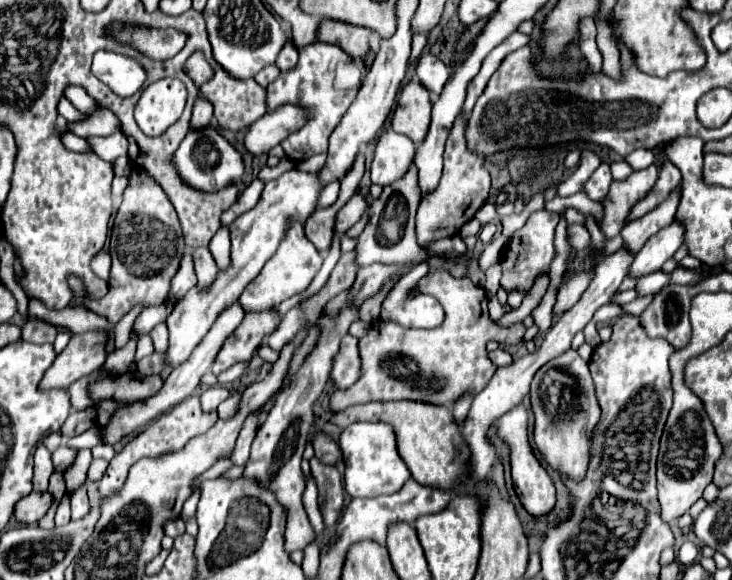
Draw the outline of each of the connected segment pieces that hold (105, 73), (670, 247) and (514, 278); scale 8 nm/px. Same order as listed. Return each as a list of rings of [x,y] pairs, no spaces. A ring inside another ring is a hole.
[[[98,50],[94,54],[92,74],[118,96],[136,94],[148,78],[144,66],[136,58],[108,50]]]
[[[674,222],[670,224],[670,228],[662,228],[662,232],[658,232],[658,236],[652,236],[642,252],[638,252],[638,256],[634,256],[634,262],[628,270],[630,278],[642,278],[646,274],[658,272],[662,268],[662,264],[672,258],[672,254],[682,246],[684,240],[684,228]]]
[[[546,208],[532,212],[530,218],[526,220],[526,224],[516,230],[512,234],[512,238],[508,240],[500,264],[502,264],[502,278],[500,278],[500,286],[506,292],[522,292],[524,296],[530,292],[530,288],[534,286],[536,278],[540,274],[548,274],[550,272],[550,264],[556,256],[556,248],[554,248],[554,236],[556,236],[556,226],[558,226],[560,216],[556,212],[548,212]]]

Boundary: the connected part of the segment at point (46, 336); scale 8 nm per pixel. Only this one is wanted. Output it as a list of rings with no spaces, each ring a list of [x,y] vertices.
[[[30,318],[22,326],[22,340],[32,342],[32,344],[52,344],[56,334],[58,334],[56,326],[48,324],[40,318]]]

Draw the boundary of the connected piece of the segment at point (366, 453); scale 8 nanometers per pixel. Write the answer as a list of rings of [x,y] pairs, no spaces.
[[[354,422],[340,436],[340,448],[344,452],[344,482],[346,492],[352,498],[372,498],[398,492],[410,478],[410,470],[398,454],[396,432],[386,422]]]

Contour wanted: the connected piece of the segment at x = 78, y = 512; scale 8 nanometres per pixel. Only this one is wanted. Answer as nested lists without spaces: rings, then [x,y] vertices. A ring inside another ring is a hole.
[[[82,484],[78,490],[70,492],[70,502],[72,502],[72,518],[78,520],[86,514],[88,510],[88,496],[86,496],[86,484]]]

